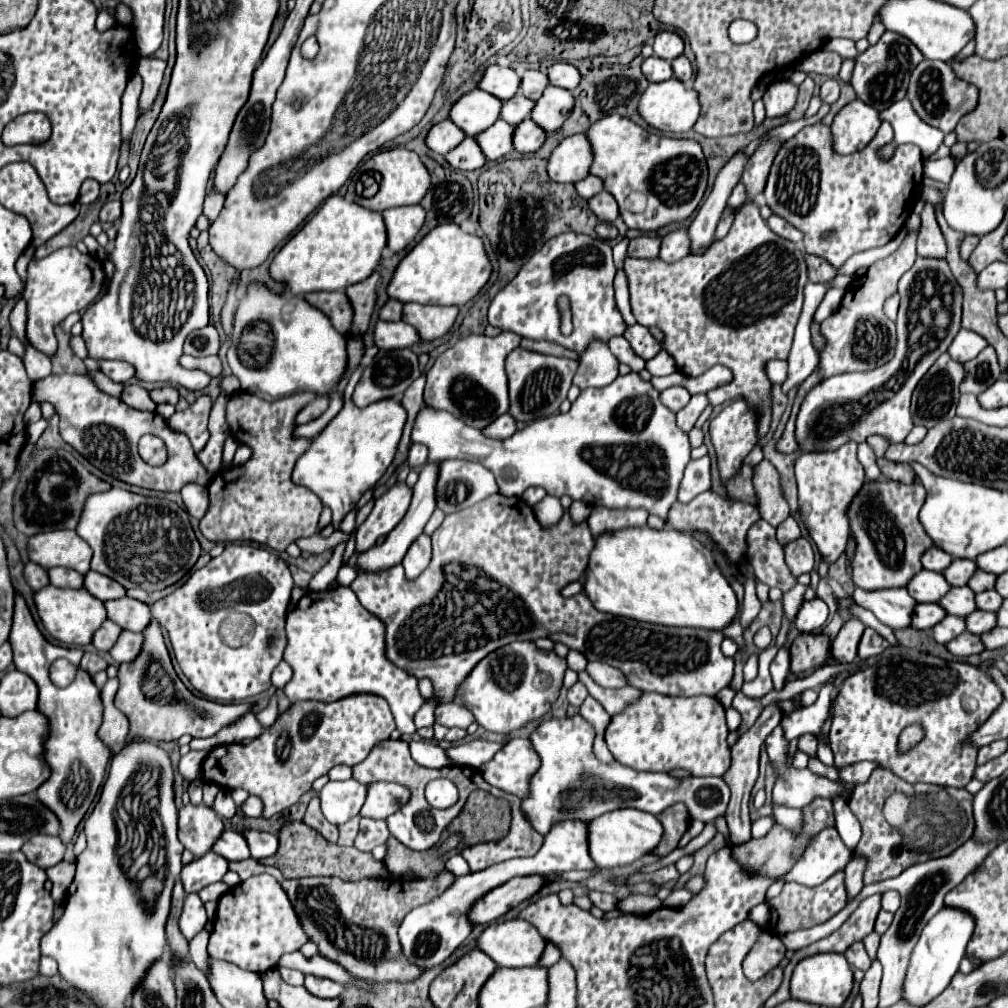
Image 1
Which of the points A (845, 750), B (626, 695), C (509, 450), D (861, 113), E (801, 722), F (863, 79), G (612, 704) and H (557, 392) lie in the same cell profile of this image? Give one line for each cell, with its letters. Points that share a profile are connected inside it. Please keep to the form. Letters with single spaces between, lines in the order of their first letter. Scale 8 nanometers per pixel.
A
B G
C
D
E
F
H

